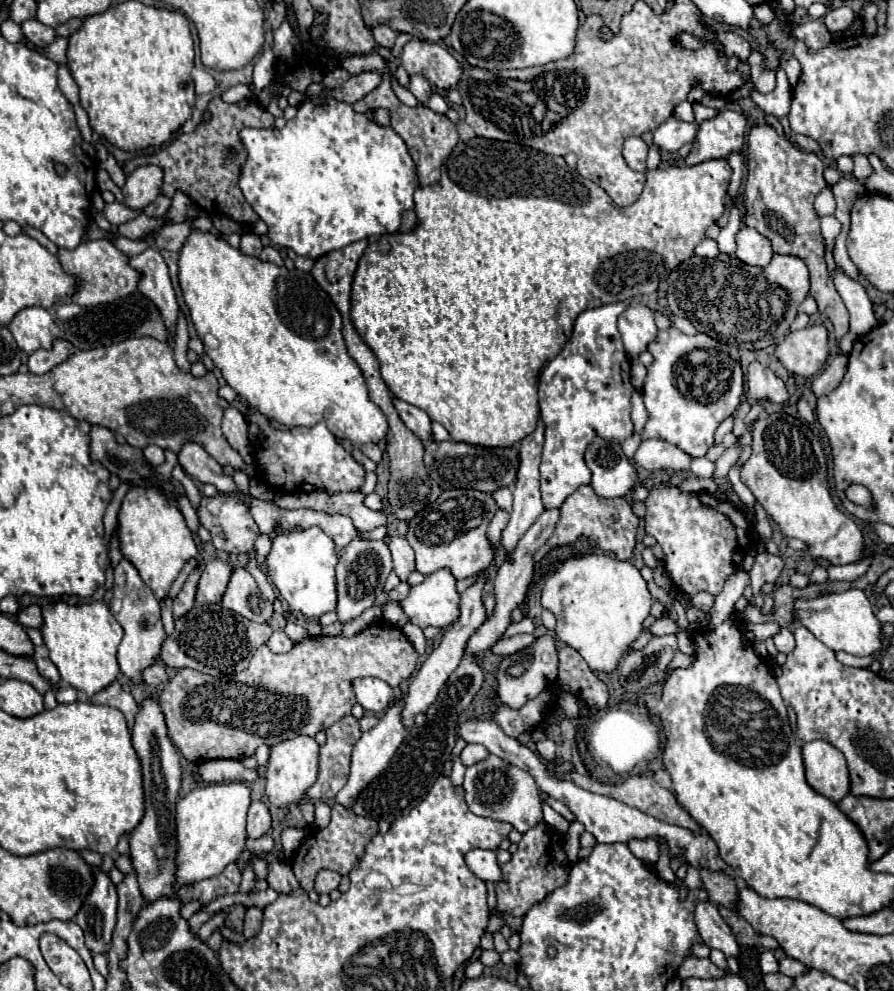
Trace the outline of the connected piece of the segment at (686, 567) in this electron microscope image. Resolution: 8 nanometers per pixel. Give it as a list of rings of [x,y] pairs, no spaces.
[[[668,482],[654,484],[654,488],[648,492],[646,504],[646,534],[654,536],[656,542],[664,550],[664,570],[674,582],[678,590],[682,590],[686,596],[694,596],[698,592],[710,592],[712,596],[718,596],[722,592],[722,586],[730,574],[742,568],[742,560],[746,554],[746,548],[750,546],[752,538],[752,526],[748,524],[742,510],[736,506],[732,508],[726,500],[718,500],[712,494],[698,494],[698,492],[684,492],[678,486],[670,486]]]

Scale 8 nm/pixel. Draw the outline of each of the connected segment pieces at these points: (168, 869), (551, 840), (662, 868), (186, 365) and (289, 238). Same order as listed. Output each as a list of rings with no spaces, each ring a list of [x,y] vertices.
[[[144,698],[140,702],[140,710],[136,714],[136,722],[132,728],[132,744],[136,756],[142,764],[144,778],[144,816],[138,826],[130,834],[130,856],[134,870],[138,874],[140,890],[148,902],[174,894],[174,858],[176,858],[176,824],[174,824],[174,808],[180,792],[182,766],[166,734],[164,714],[156,698]]]
[[[538,822],[534,828],[522,834],[518,842],[516,854],[512,854],[510,862],[502,866],[502,880],[496,882],[498,910],[510,916],[524,916],[536,902],[542,902],[552,890],[564,886],[570,874],[570,860],[564,852],[562,836],[558,836],[546,822]]]
[[[664,846],[660,848],[660,852],[662,852],[662,858],[660,858],[658,864],[656,864],[656,872],[658,872],[658,876],[660,876],[662,880],[674,882],[674,880],[676,880],[676,874],[670,870],[670,858],[668,858],[668,854],[664,856]]]
[[[180,312],[180,320],[178,320],[178,336],[176,336],[176,346],[174,346],[174,360],[176,360],[176,366],[188,374],[190,370],[190,362],[186,358],[186,350],[188,350],[188,330],[186,330],[186,320],[184,320],[184,314]]]
[[[332,98],[314,102],[314,100],[306,100],[300,108],[296,118],[288,120],[286,126],[282,130],[276,128],[268,128],[268,130],[258,130],[258,128],[242,128],[240,130],[240,140],[244,144],[246,150],[246,162],[240,168],[240,180],[238,186],[246,198],[246,202],[254,208],[254,212],[260,216],[260,220],[266,222],[268,226],[268,238],[272,244],[280,246],[280,248],[292,248],[296,254],[302,256],[310,256],[310,258],[320,258],[324,252],[328,250],[338,250],[344,248],[356,240],[374,236],[374,234],[386,234],[386,232],[396,232],[400,226],[400,214],[402,210],[410,210],[414,206],[412,202],[412,194],[418,188],[418,178],[416,178],[416,170],[414,170],[414,162],[404,146],[404,140],[392,130],[392,128],[380,128],[372,122],[370,114],[358,114],[354,112],[354,108],[346,102],[336,102]]]

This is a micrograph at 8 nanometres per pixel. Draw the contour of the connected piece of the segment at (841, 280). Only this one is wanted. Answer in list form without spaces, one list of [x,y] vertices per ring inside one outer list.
[[[836,268],[836,274],[834,274],[834,286],[844,302],[844,306],[848,308],[848,314],[850,314],[850,330],[858,336],[862,334],[868,334],[876,324],[876,316],[872,312],[872,302],[864,290],[862,284],[850,280],[846,274],[842,274],[838,268]]]

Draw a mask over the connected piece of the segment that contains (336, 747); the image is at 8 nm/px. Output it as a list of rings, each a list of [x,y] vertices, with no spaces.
[[[346,714],[326,730],[326,744],[320,746],[320,770],[314,786],[306,790],[308,800],[336,798],[346,786],[350,774],[350,754],[354,744],[360,740],[360,722]]]

